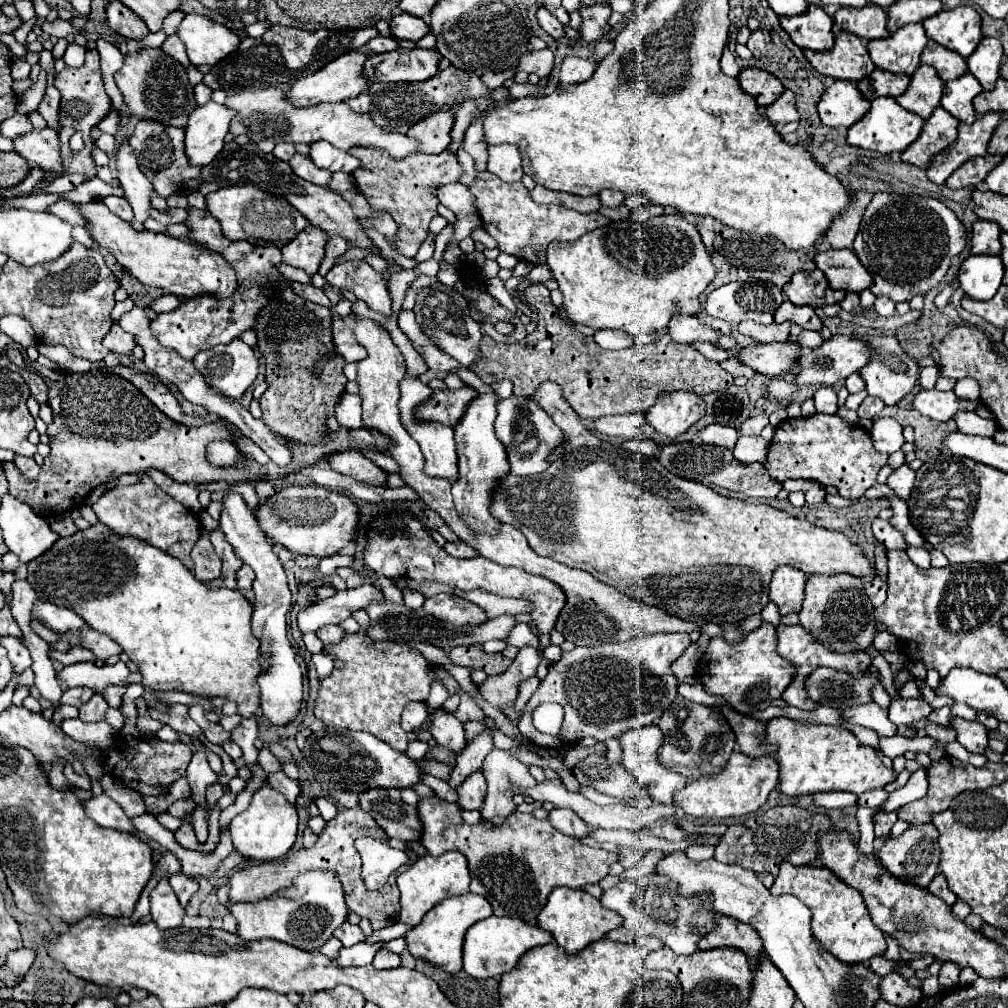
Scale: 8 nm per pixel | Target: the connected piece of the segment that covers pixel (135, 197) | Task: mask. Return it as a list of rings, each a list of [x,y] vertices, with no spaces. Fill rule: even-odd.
[[[122,145],[116,153],[116,167],[118,167],[118,181],[120,187],[124,189],[124,197],[130,203],[130,207],[134,209],[134,219],[138,221],[148,221],[150,219],[150,211],[152,211],[152,193],[154,187],[148,181],[148,177],[144,177],[144,173],[138,169],[136,163],[136,153],[130,145]]]

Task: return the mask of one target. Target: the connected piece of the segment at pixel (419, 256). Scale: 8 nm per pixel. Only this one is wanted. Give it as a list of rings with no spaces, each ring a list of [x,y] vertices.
[[[428,234],[426,241],[421,245],[418,253],[414,257],[414,259],[418,263],[422,263],[422,261],[426,261],[430,259],[435,251],[435,237],[432,234]]]

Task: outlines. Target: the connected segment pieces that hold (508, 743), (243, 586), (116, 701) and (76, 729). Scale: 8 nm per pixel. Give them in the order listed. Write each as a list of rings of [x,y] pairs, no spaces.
[[[490,717],[485,718],[487,725],[493,729],[493,742],[494,746],[499,749],[510,750],[512,748],[519,748],[518,741],[511,739],[497,729],[492,723],[493,720]]]
[[[242,565],[240,571],[236,573],[238,577],[238,591],[252,603],[254,601],[254,593],[252,593],[252,581],[254,581],[254,571],[248,565]]]
[[[108,687],[108,691],[104,691],[102,695],[106,697],[106,701],[108,701],[108,705],[110,707],[114,707],[114,709],[118,709],[120,705],[122,705],[122,695],[124,695],[124,687]]]
[[[64,719],[62,721],[62,731],[78,743],[96,745],[104,751],[110,749],[110,745],[116,741],[116,735],[118,735],[118,729],[114,729],[106,721],[86,723],[82,719]]]

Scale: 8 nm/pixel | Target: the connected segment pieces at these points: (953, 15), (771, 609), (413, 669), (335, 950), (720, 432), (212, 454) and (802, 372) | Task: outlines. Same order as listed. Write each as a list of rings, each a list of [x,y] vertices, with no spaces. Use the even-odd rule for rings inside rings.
[[[968,5],[946,9],[934,17],[928,17],[922,25],[930,39],[960,53],[962,57],[972,55],[982,39],[980,15]]]
[[[772,601],[762,609],[762,613],[760,613],[760,615],[762,615],[762,619],[764,619],[764,621],[768,621],[768,623],[772,623],[772,625],[778,625],[778,623],[780,623],[778,607],[776,607]]]
[[[362,631],[344,633],[340,643],[328,643],[324,645],[324,651],[326,655],[342,659],[346,667],[342,671],[334,669],[320,681],[320,691],[314,705],[316,719],[324,725],[372,733],[400,752],[405,752],[409,743],[407,734],[400,727],[400,713],[404,705],[408,701],[424,701],[432,679],[440,679],[450,693],[460,691],[456,679],[438,665],[430,665],[420,651],[400,643],[374,643]]]
[[[332,937],[322,947],[320,947],[319,951],[330,959],[334,959],[337,957],[341,947],[342,943],[338,941],[338,939]]]
[[[708,425],[700,431],[700,439],[704,443],[710,443],[710,445],[720,445],[720,447],[728,447],[728,449],[734,449],[736,441],[738,441],[738,431],[732,429],[732,427],[726,427],[726,425]]]
[[[212,441],[206,449],[206,457],[212,465],[218,467],[234,467],[242,463],[242,453],[232,441]]]
[[[832,335],[816,349],[802,349],[796,369],[794,369],[794,381],[798,385],[836,385],[838,381],[846,379],[850,373],[860,371],[870,361],[870,349],[864,341],[844,335]]]

